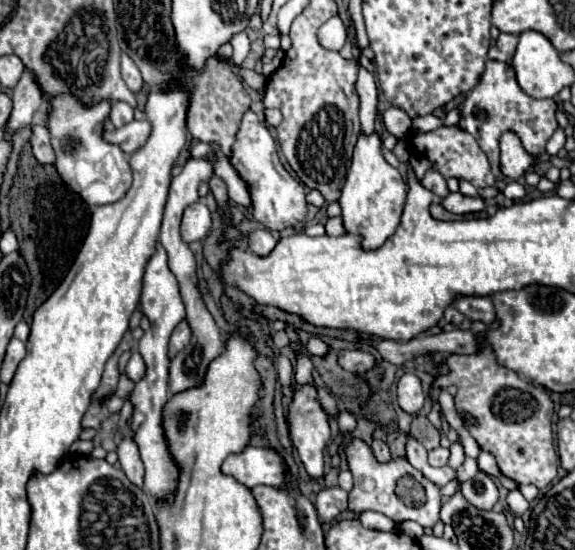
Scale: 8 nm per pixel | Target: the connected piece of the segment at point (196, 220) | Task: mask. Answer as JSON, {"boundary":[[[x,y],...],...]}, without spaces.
{"boundary":[[[193,203],[185,209],[183,221],[181,221],[181,237],[187,243],[205,239],[205,235],[211,229],[211,213],[205,203]]]}

